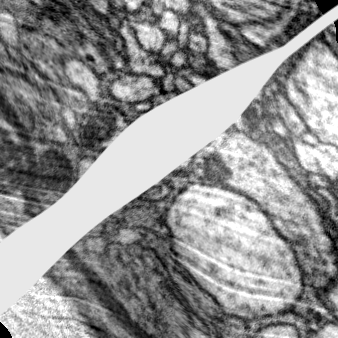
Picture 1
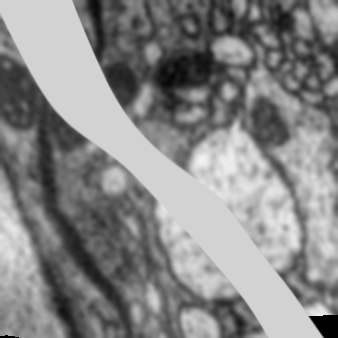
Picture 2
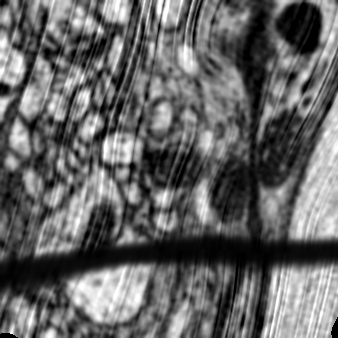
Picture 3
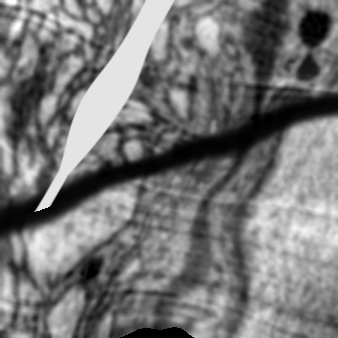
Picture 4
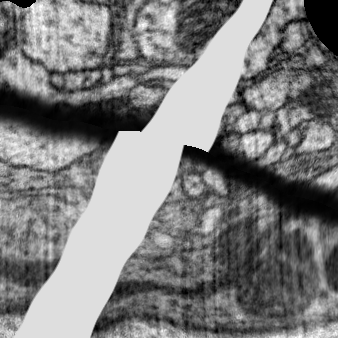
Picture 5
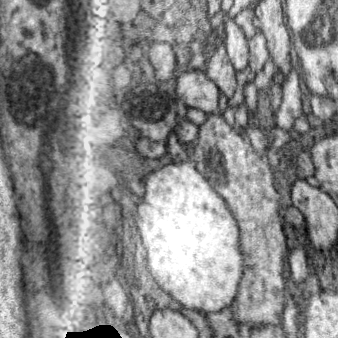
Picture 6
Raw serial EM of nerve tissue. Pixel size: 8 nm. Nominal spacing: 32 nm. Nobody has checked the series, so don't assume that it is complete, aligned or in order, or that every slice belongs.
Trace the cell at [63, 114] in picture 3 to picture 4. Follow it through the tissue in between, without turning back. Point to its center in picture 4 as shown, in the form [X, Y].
[48, 27]

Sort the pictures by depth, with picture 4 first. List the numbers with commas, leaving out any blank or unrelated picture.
4, 5, 1, 6, 3, 2

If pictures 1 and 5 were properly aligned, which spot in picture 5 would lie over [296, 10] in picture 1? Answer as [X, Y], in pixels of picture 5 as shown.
[128, 8]

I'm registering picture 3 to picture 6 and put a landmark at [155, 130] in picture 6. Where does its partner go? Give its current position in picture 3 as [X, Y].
[163, 196]

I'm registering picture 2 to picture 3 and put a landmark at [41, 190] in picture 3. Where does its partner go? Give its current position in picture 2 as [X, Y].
[324, 89]

